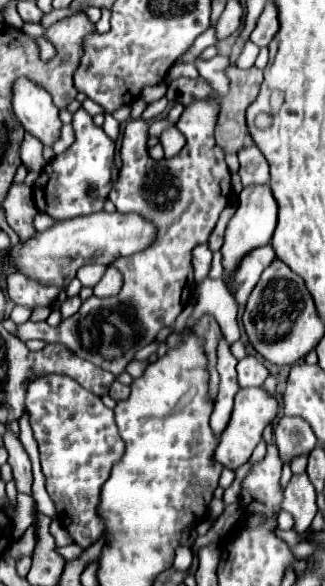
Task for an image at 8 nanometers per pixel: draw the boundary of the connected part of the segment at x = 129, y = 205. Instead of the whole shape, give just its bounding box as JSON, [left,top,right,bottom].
[18,100,230,376]

